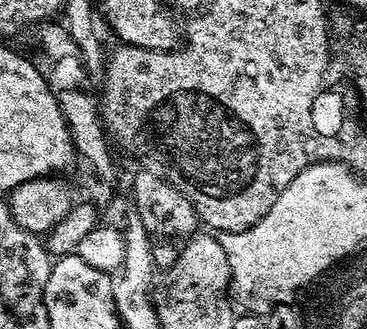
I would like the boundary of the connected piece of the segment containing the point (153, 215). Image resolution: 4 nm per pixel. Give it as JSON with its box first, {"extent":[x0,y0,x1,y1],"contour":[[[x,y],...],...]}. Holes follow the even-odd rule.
{"extent":[132,169,198,268],"contour":[[[155,169],[140,170],[132,184],[132,198],[135,208],[141,214],[143,227],[149,236],[150,248],[153,249],[153,260],[160,268],[175,264],[184,246],[198,230],[196,205],[178,188],[174,188],[167,178],[161,176]],[[153,170],[153,171],[152,171]],[[156,174],[157,175],[156,175]]]}

